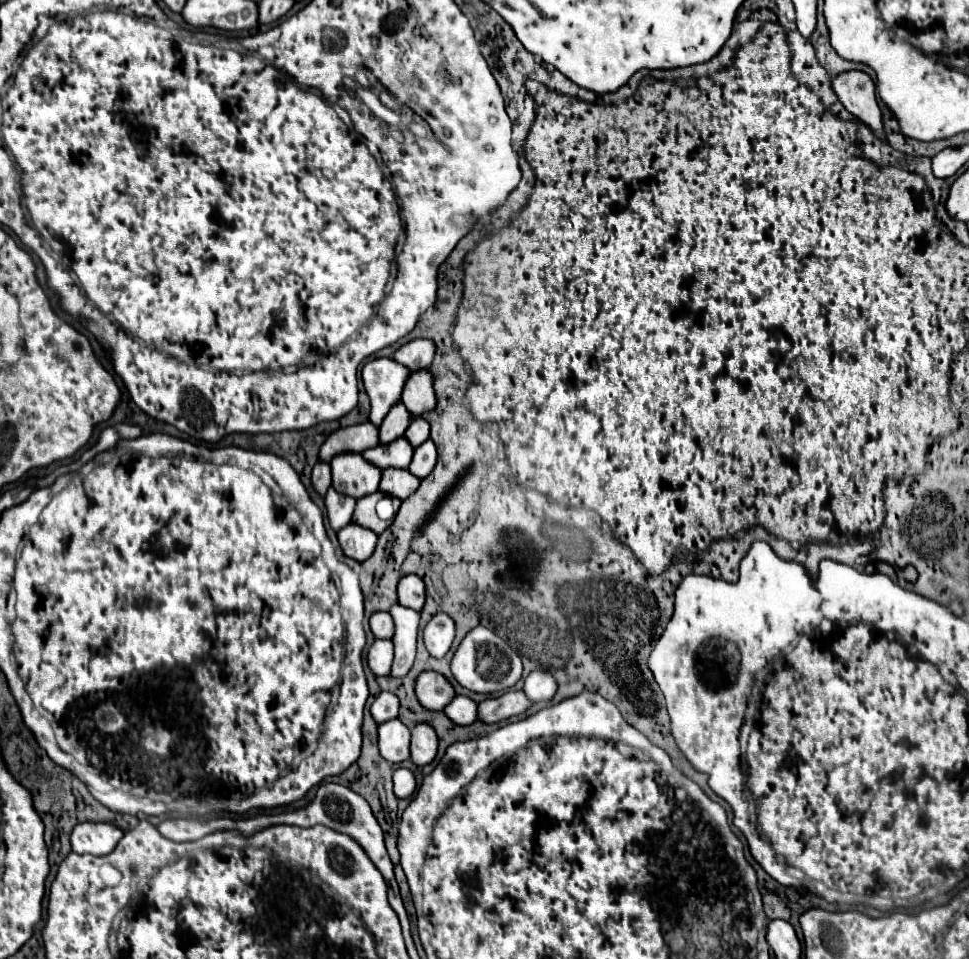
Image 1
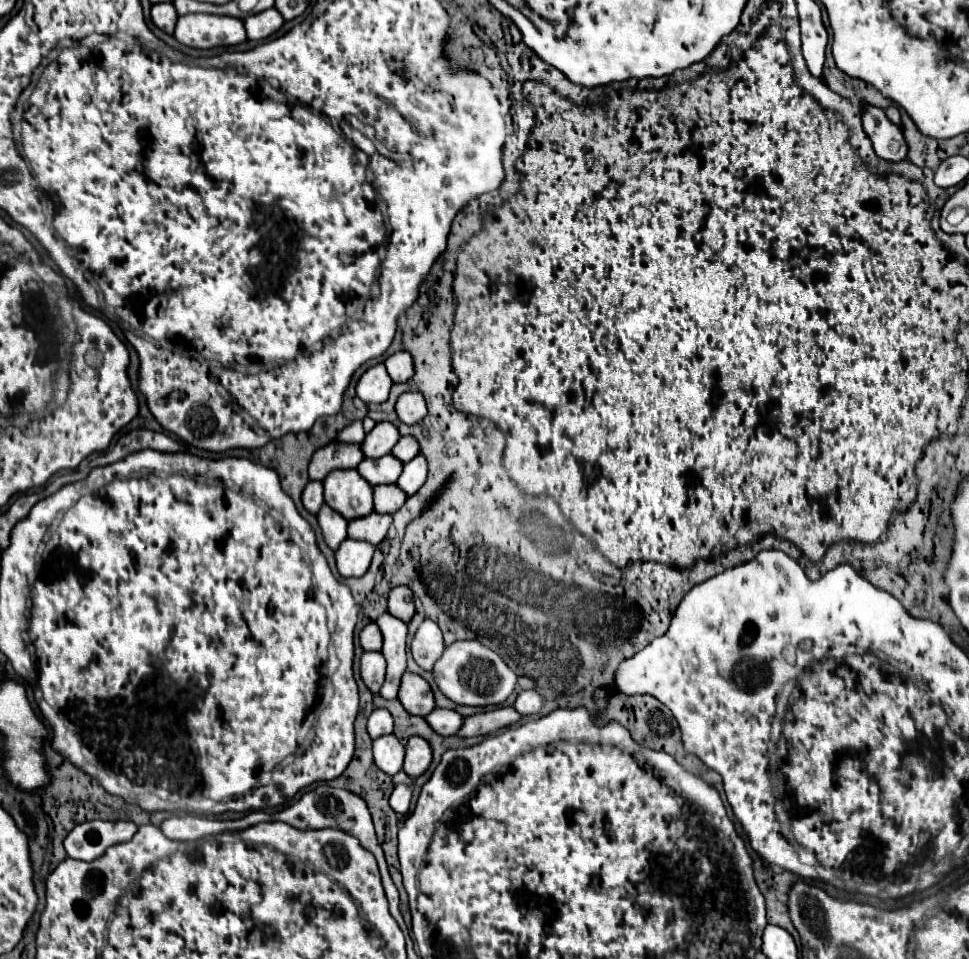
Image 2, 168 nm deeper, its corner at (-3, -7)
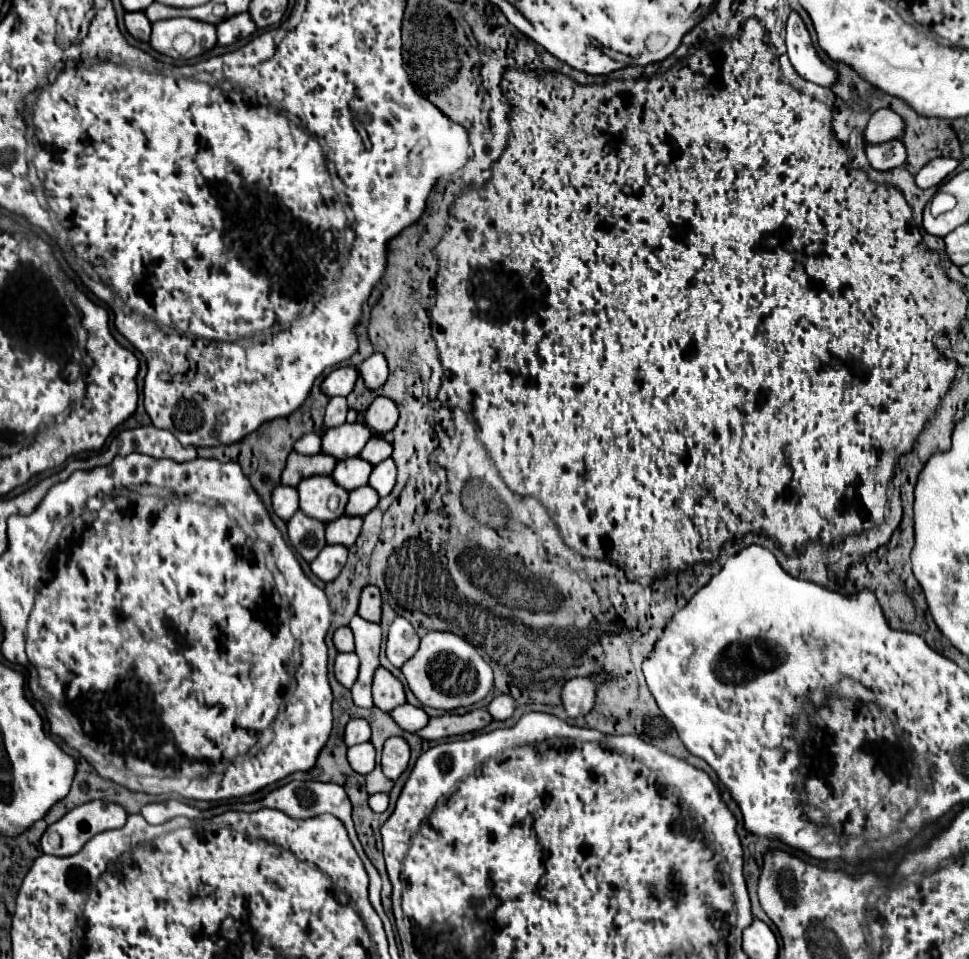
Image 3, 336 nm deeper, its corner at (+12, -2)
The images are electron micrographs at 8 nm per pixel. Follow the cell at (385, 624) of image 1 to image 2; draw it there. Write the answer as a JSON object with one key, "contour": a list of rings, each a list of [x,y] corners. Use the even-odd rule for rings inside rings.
{"contour":[[[370,622],[362,632],[360,632],[360,644],[364,650],[380,650],[382,648],[382,632],[376,622]]]}

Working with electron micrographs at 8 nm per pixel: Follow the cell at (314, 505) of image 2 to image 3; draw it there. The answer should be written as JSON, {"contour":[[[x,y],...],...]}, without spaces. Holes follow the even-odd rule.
{"contour":[[[277,485],[271,493],[271,505],[277,517],[281,517],[283,521],[289,521],[295,511],[297,511],[297,491],[295,487],[285,487],[285,485]]]}

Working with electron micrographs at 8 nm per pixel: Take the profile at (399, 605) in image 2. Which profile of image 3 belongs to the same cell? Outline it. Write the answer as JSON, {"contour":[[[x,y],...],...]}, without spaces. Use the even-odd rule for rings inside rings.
{"contour":[[[373,585],[363,587],[357,615],[361,615],[365,621],[371,621],[371,623],[381,621],[381,595],[379,595],[377,587],[373,587]]]}

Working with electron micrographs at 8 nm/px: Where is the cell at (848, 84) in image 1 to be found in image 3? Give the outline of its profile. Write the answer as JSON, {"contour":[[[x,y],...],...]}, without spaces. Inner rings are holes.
{"contour":[[[893,141],[891,145],[881,145],[881,147],[867,147],[867,157],[873,169],[877,171],[891,171],[907,161],[907,153],[901,141]]]}

